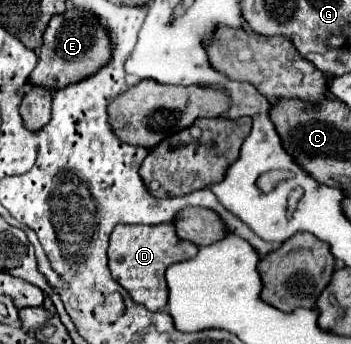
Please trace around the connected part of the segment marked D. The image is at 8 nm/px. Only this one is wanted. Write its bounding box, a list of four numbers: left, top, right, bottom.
[108,223,198,311]

